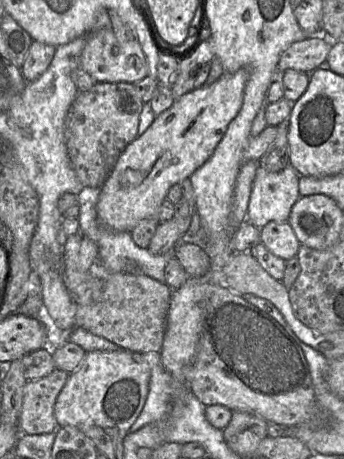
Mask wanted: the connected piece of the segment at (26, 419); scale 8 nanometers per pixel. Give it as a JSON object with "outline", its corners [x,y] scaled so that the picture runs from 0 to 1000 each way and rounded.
{"outline":[[[163,802],[142,817],[76,834],[49,924],[58,946],[131,946],[166,930],[157,887],[201,815]]]}

